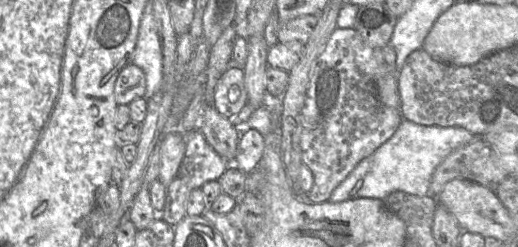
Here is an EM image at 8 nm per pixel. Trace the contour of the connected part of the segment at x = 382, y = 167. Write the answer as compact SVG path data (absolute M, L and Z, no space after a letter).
M403 119L395 133L370 156L360 161L352 172L334 189L329 201L342 202L357 198L377 198L384 200L394 191L425 196L430 193L430 182L437 166L454 150L470 143L476 136L459 126L426 126Z

